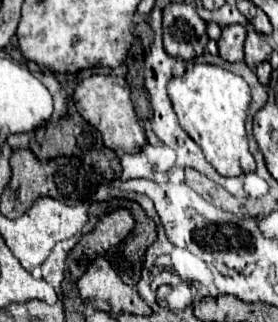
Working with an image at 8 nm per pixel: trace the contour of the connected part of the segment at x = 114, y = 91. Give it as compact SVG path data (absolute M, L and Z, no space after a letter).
M96 74L83 78L74 88L72 100L74 100L78 112L82 114L82 118L86 122L90 122L102 134L102 140L108 148L112 148L116 152L136 154L146 144L146 136L144 136L144 130L136 118L132 96L130 96L130 86L125 78L116 75Z

